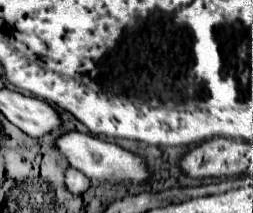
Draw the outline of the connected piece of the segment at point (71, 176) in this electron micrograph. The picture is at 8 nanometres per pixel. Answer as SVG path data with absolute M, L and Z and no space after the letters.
M68 167L64 177L66 177L66 187L70 193L84 193L90 187L90 179L74 167Z

